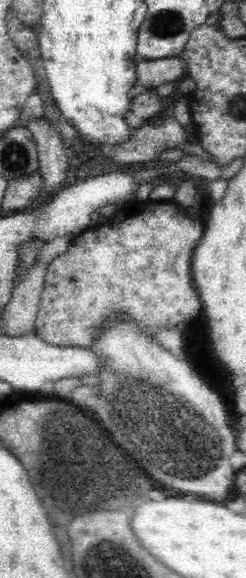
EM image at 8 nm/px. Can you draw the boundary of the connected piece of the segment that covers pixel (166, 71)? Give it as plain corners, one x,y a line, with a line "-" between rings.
179,57
154,59
145,62
136,62
138,90
154,89
167,81
177,82
177,78
183,73
184,63

